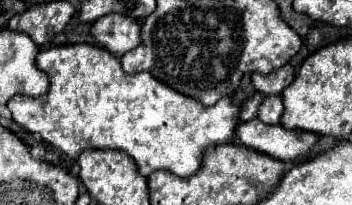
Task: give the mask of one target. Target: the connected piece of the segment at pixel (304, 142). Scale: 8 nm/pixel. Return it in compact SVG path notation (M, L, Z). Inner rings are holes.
M254 118L250 122L242 122L236 130L238 142L260 150L272 158L292 162L298 158L308 158L310 150L314 148L318 136L312 132L300 130L286 130L284 126L268 126L262 120Z

